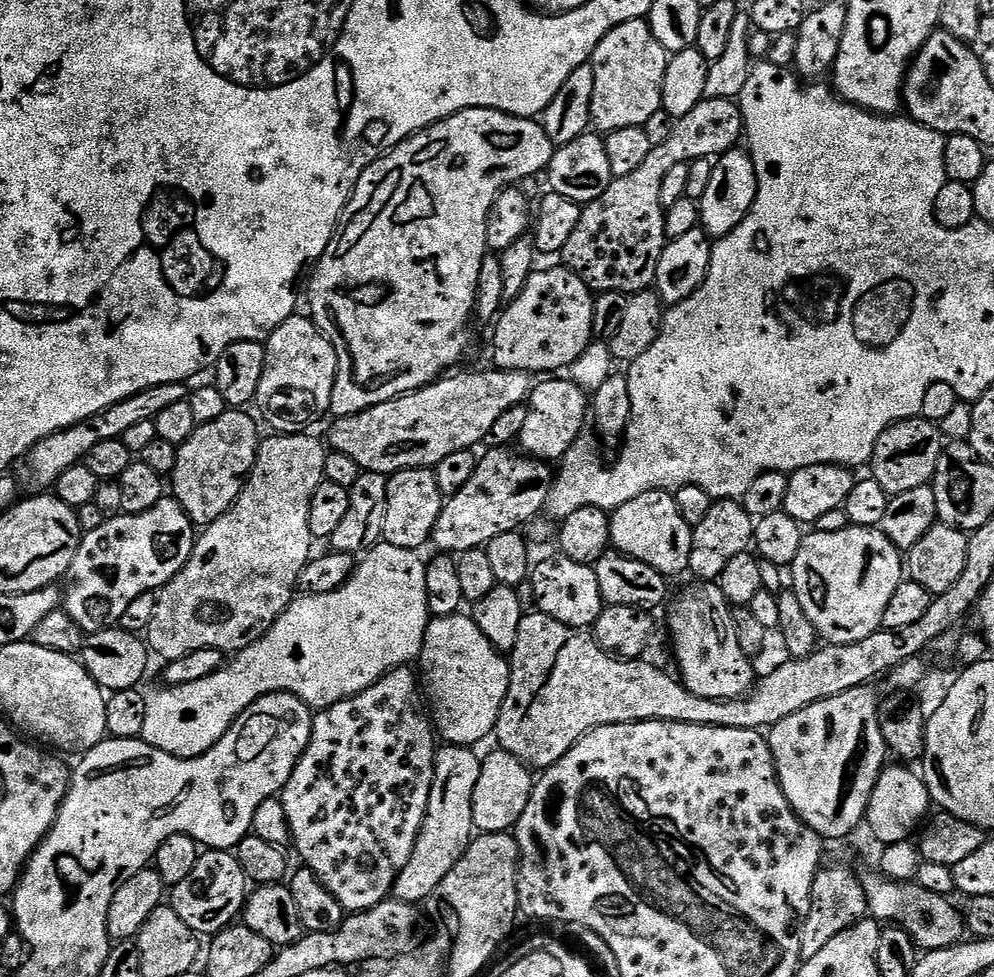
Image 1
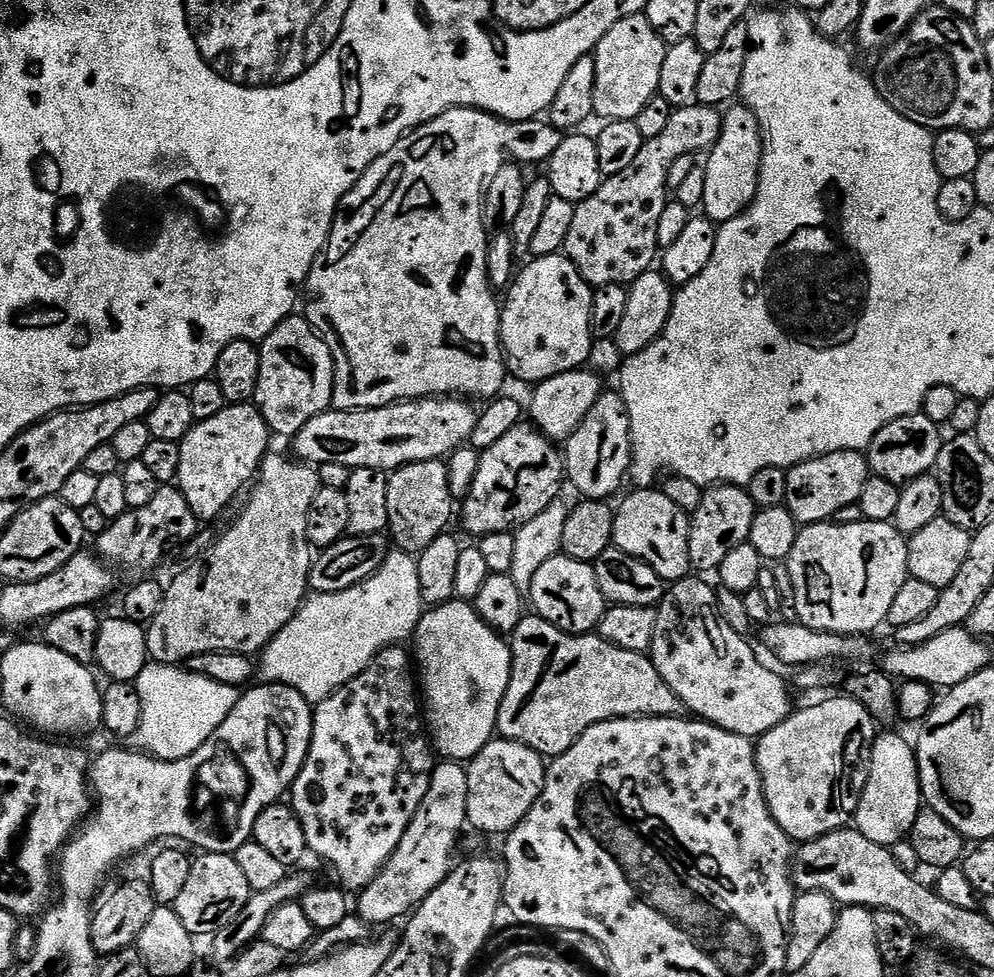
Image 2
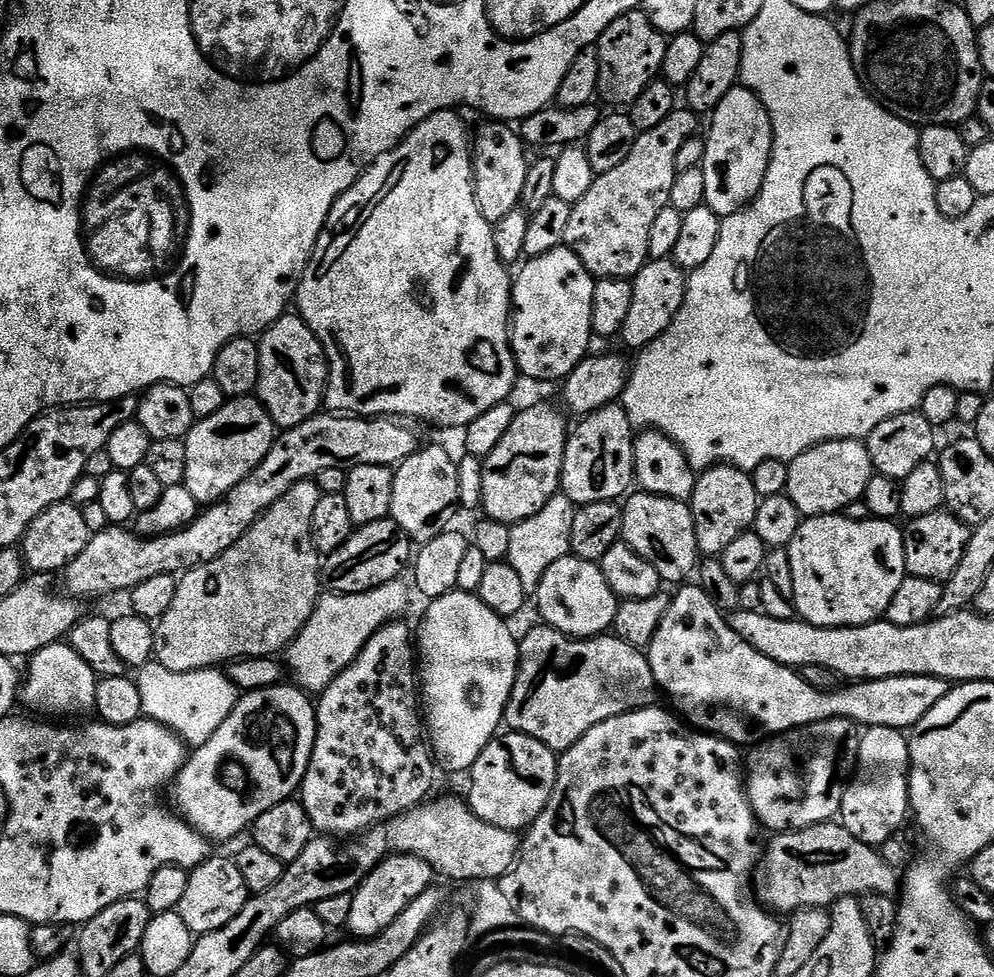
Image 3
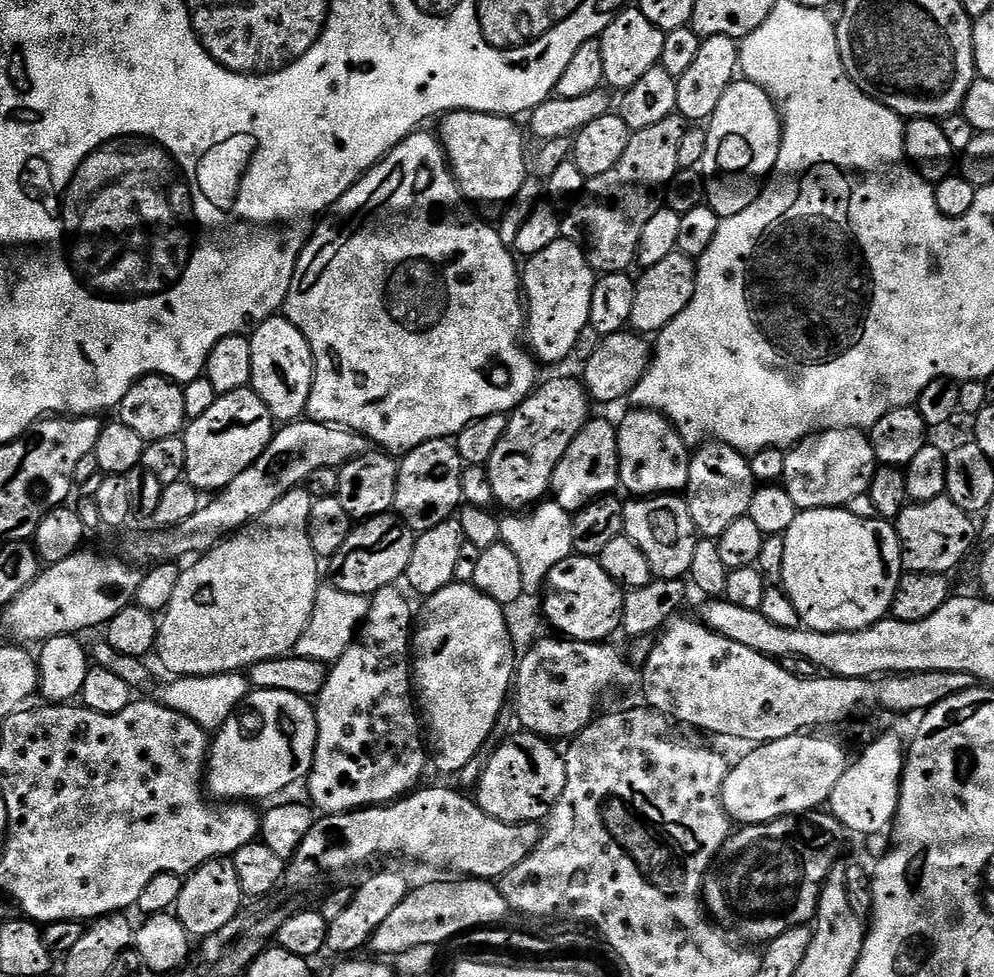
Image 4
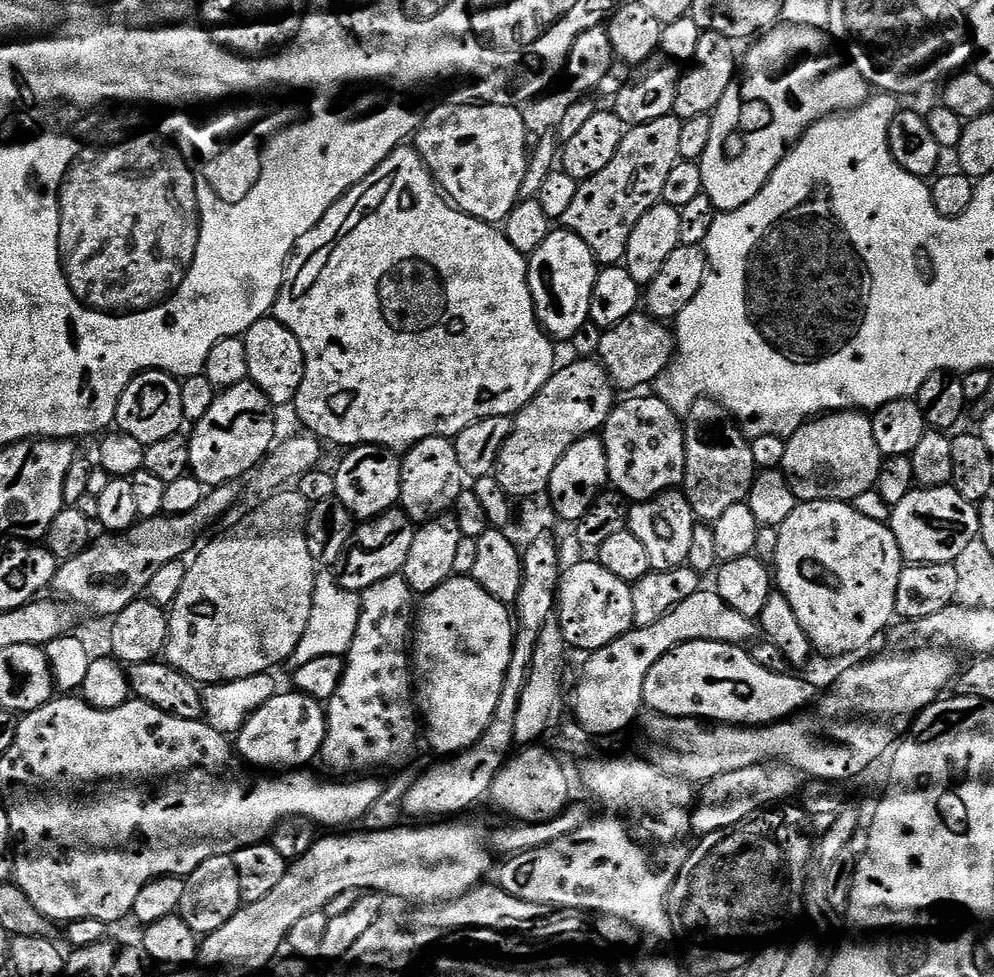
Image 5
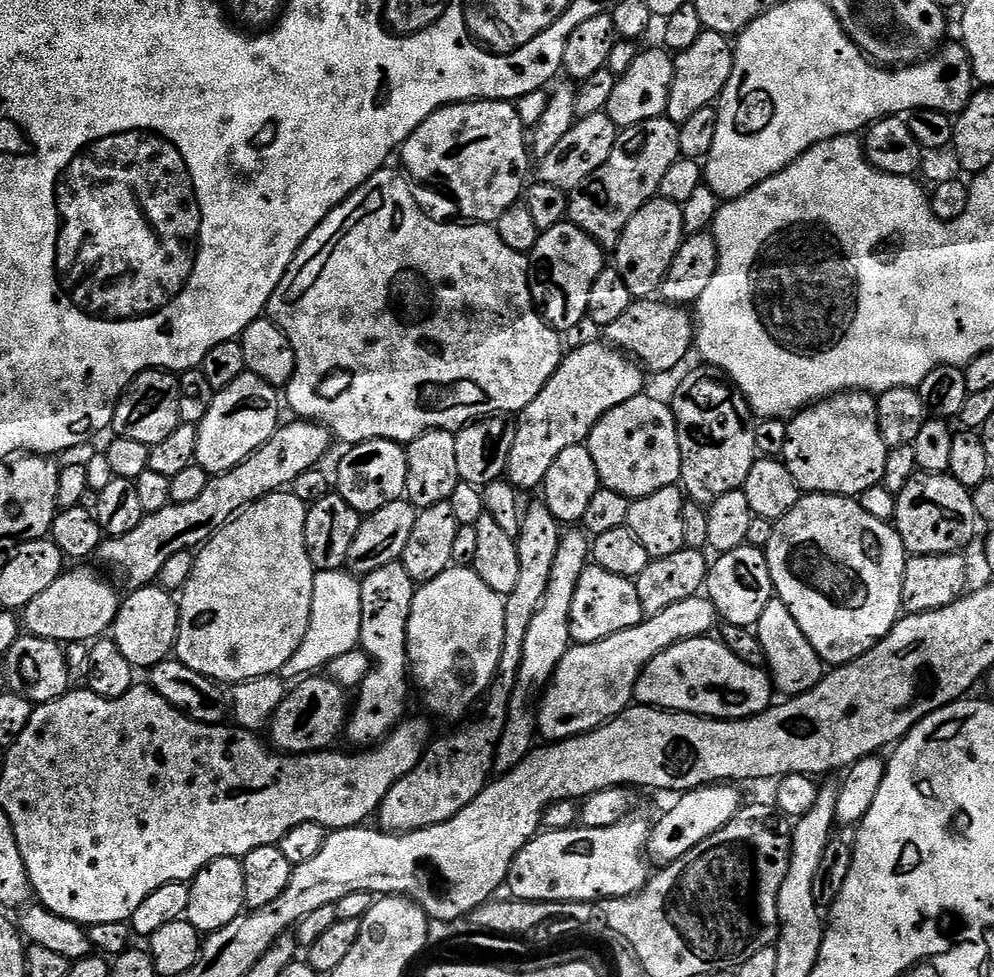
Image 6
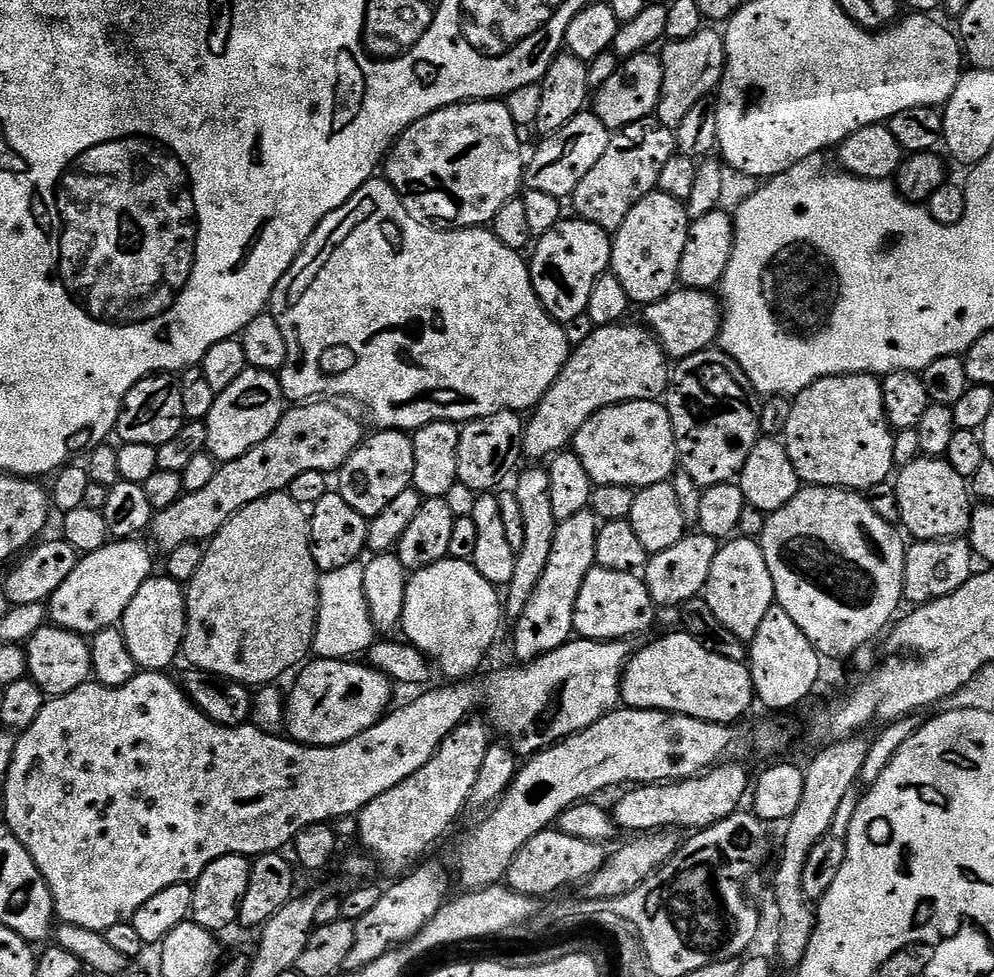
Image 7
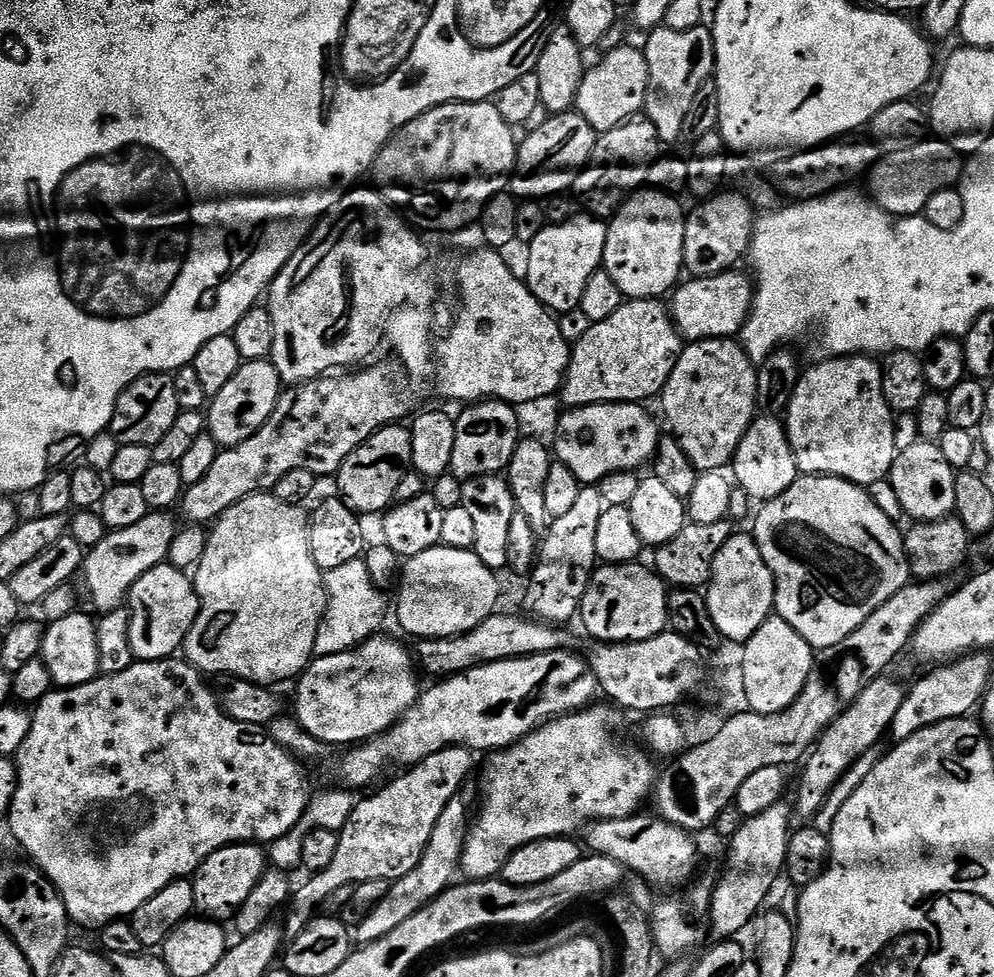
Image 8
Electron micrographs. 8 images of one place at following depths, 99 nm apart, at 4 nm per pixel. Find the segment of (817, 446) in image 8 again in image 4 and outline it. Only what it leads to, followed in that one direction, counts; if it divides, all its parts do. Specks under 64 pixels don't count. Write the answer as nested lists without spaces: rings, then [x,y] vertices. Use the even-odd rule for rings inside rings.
[[[861,429],[813,432],[787,449],[782,487],[794,498],[797,509],[842,508],[852,498],[867,493],[877,467],[872,441]]]

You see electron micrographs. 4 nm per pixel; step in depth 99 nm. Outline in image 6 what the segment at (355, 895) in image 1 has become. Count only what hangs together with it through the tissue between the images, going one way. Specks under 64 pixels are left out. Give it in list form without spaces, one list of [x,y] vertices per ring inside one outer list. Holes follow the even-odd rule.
[[[403,562],[382,566],[382,570],[374,570],[360,580],[362,630],[359,647],[372,658],[372,669],[370,674],[366,674],[366,682],[362,682],[355,693],[356,705],[351,705],[350,708],[346,736],[356,743],[353,745],[379,744],[409,715],[408,619],[417,587],[416,581],[410,578]]]

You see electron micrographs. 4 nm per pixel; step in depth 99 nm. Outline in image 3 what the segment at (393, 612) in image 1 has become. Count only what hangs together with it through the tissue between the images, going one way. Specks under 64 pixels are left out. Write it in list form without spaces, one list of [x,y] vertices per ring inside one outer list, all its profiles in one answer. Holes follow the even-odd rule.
[[[397,578],[358,594],[341,596],[324,594],[316,602],[306,626],[292,639],[286,649],[286,668],[291,679],[309,694],[325,692],[334,678],[358,658],[370,638],[382,625],[395,621],[408,608],[408,588]],[[155,660],[148,661],[136,674],[144,716],[174,730],[189,747],[197,748],[213,736],[237,704],[240,691],[219,669],[176,672]]]

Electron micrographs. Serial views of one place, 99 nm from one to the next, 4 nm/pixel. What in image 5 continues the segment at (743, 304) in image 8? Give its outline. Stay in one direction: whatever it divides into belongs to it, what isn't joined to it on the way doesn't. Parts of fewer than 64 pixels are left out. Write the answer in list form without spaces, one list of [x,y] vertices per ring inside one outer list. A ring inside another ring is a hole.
[[[637,310],[630,318],[622,318],[618,326],[602,331],[598,359],[608,371],[608,379],[621,393],[632,394],[635,388],[655,385],[676,355],[676,338],[667,323],[654,320],[647,312]]]

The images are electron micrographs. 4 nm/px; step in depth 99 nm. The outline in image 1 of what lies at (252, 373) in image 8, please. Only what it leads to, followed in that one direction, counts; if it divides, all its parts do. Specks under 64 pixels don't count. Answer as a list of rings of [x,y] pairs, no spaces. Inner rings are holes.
[[[244,410],[226,411],[222,418],[199,425],[192,437],[178,447],[178,462],[170,477],[170,492],[197,526],[212,524],[230,510],[244,489],[245,477],[256,464],[262,433],[248,414]]]

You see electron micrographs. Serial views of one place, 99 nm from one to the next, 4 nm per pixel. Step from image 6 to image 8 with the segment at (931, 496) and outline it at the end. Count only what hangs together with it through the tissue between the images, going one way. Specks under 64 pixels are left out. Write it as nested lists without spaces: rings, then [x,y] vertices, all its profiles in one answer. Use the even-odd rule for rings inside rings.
[[[921,438],[914,446],[897,452],[890,481],[901,503],[903,515],[909,521],[934,522],[944,520],[956,511],[957,475],[957,469],[946,462],[939,443]]]

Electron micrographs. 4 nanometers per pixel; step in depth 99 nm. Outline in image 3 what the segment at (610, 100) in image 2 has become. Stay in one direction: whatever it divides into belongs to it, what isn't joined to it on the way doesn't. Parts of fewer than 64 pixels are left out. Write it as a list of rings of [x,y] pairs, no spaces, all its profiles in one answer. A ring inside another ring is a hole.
[[[643,10],[622,14],[601,34],[595,45],[598,50],[598,96],[608,104],[624,104],[631,106],[650,86],[652,80],[661,75],[660,67],[666,58],[668,40],[664,33],[659,32],[650,22]]]

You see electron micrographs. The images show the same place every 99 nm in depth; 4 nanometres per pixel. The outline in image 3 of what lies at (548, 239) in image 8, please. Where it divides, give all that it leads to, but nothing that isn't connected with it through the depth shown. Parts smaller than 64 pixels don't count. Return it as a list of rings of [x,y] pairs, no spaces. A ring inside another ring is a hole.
[[[563,246],[550,250],[541,256],[533,256],[525,259],[519,265],[518,271],[515,273],[512,281],[512,318],[510,321],[510,339],[512,342],[512,356],[516,359],[516,367],[521,377],[529,376],[532,380],[556,380],[562,382],[569,374],[579,366],[582,361],[589,355],[590,349],[588,343],[592,337],[592,303],[594,302],[594,286],[596,280],[586,270],[586,266],[582,266],[582,262],[578,258],[578,254],[574,254],[568,248]]]

